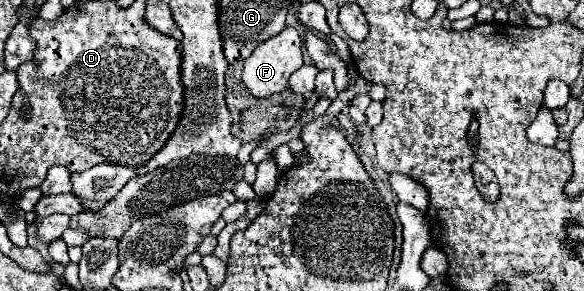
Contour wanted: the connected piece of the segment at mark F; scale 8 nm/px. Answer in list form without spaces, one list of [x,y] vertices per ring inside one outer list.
[[[285,27],[279,35],[257,45],[253,55],[245,61],[245,69],[243,69],[243,81],[245,81],[247,89],[251,91],[251,95],[269,97],[273,93],[283,91],[287,87],[291,73],[303,65],[301,45],[303,45],[303,41],[301,41],[301,35],[295,27]]]

